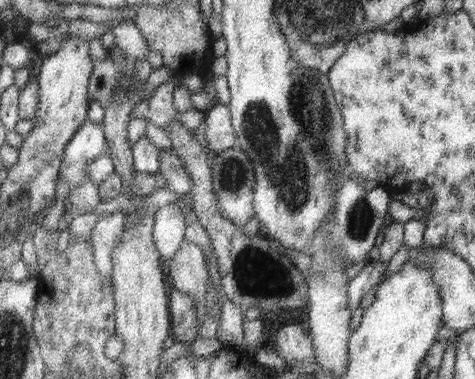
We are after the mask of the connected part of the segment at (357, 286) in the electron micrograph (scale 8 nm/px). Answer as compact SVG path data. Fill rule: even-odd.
M380 259L370 260L361 272L350 280L349 306L351 309L361 306L361 301L367 293L371 293L373 287L379 288L379 285L385 281L387 269L389 269L389 262L381 262Z

